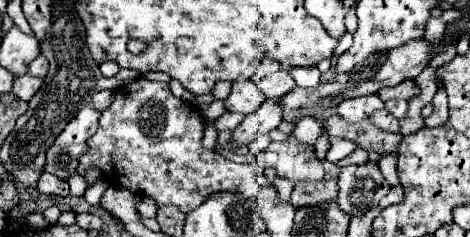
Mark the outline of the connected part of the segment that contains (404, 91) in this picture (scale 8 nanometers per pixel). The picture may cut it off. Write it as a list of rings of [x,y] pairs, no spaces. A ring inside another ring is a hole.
[[[409,79],[407,83],[399,83],[399,87],[385,87],[383,91],[379,91],[379,97],[383,101],[389,101],[389,99],[411,99],[411,97],[417,97],[419,95],[419,87],[413,79]]]

